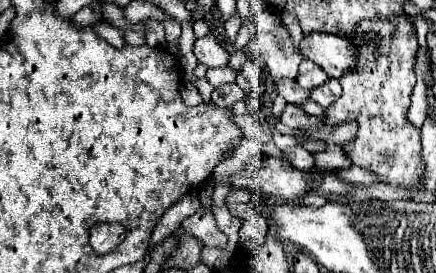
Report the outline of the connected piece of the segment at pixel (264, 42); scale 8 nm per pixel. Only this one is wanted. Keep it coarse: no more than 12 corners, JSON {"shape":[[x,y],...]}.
{"shape":[[288,28],[256,34],[248,46],[274,80],[296,78],[302,54]]}

